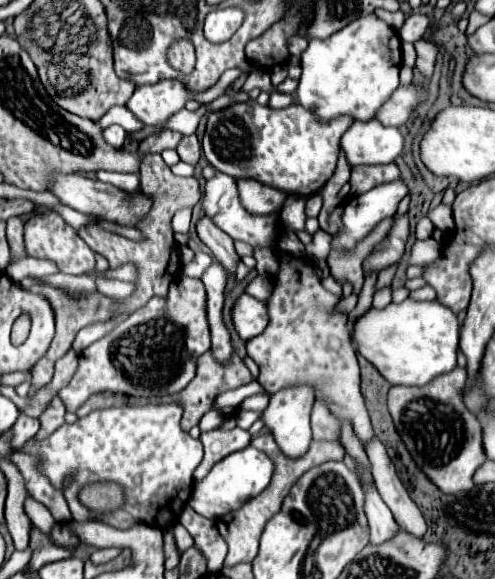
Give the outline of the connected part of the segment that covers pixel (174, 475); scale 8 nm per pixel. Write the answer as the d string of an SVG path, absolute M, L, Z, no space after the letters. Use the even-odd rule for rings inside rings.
M176 403L92 411L74 425L62 425L42 443L34 443L34 439L28 441L20 451L40 455L44 459L42 469L50 483L64 491L74 519L92 519L92 513L76 497L82 485L92 481L116 481L124 487L126 503L120 511L98 519L118 529L128 529L136 523L162 529L178 519L182 507L190 499L190 491L186 489L190 489L192 473L204 457L200 439L192 439L180 429L180 417L182 407ZM66 475L72 475L74 479L64 487Z

